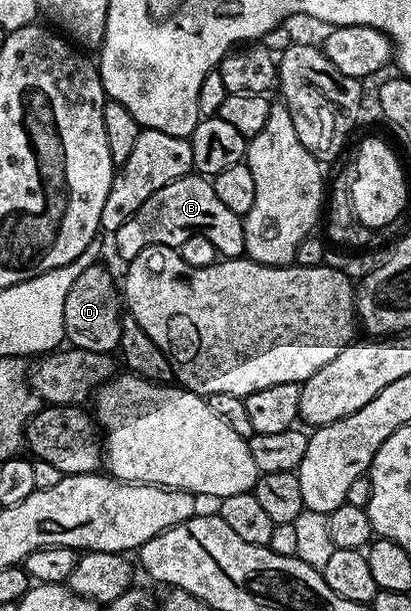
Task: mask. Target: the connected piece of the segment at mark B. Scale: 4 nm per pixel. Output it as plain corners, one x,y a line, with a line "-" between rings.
189,175
162,187
118,231
114,234
116,249
124,256
125,262
130,262
138,256
143,249
151,245
171,245
184,247
195,233
201,233
214,248
220,252
224,259
245,256
244,252
244,223
241,217
234,215
214,195
211,180
200,175

